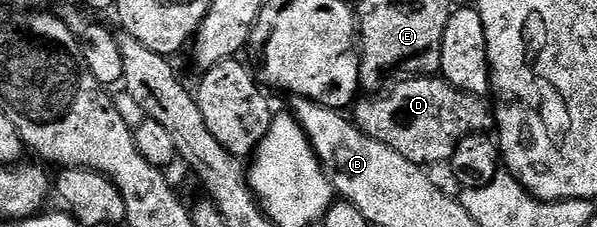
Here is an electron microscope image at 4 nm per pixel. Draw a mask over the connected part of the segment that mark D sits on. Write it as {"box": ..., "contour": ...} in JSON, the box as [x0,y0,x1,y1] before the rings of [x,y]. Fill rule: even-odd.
{"box":[351,76,494,168],"contour":[[[439,76],[405,78],[379,96],[364,97],[351,107],[354,125],[367,138],[394,148],[398,156],[406,156],[416,166],[433,168],[439,162],[447,163],[462,139],[491,131],[494,126],[493,107],[487,106],[481,95],[462,92]]]}

